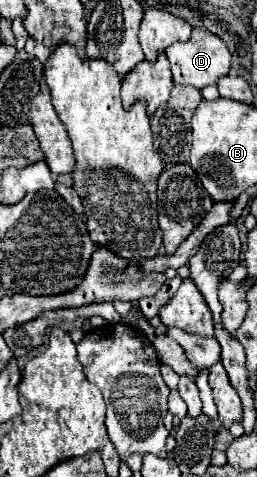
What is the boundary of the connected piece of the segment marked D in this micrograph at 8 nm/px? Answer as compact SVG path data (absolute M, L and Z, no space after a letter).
M194 28L190 40L172 44L164 52L168 56L168 62L172 68L172 78L176 84L184 84L184 86L190 84L190 86L196 86L202 90L208 84L216 84L218 76L224 76L230 70L230 52L228 52L226 44L216 34L212 34L204 28Z

